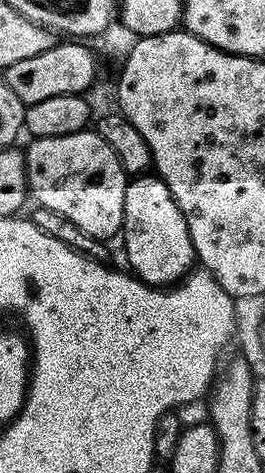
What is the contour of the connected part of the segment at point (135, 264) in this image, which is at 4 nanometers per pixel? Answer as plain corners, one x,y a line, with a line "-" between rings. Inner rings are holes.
135,175
128,180
122,237
130,272
146,285
170,287
182,282
196,264
195,248
185,219
169,187
158,175

